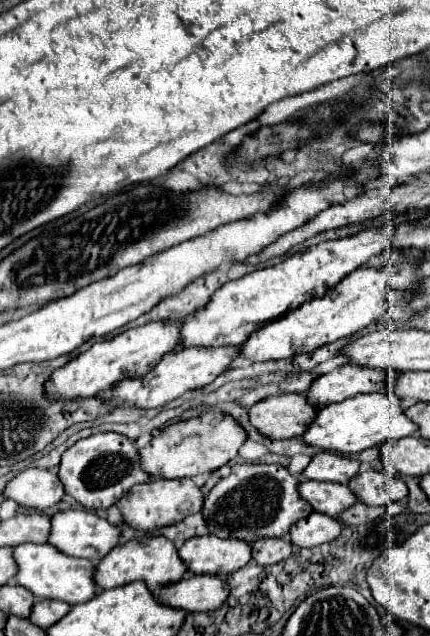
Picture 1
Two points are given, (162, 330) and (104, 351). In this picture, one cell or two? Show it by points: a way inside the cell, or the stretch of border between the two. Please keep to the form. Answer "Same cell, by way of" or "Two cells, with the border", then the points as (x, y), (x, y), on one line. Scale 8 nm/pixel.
Same cell, by way of (110, 351)

